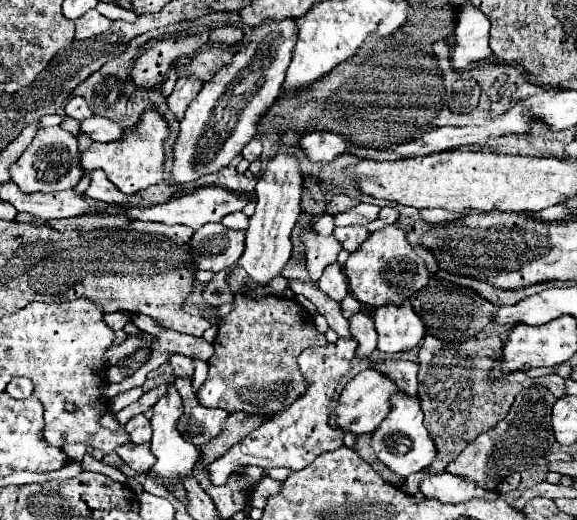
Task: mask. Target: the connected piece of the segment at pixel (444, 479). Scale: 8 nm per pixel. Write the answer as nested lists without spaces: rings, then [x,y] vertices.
[[[429,474],[419,482],[419,492],[425,498],[435,498],[443,504],[457,504],[471,498],[495,498],[497,492],[479,490],[469,478],[459,478],[453,474]]]

